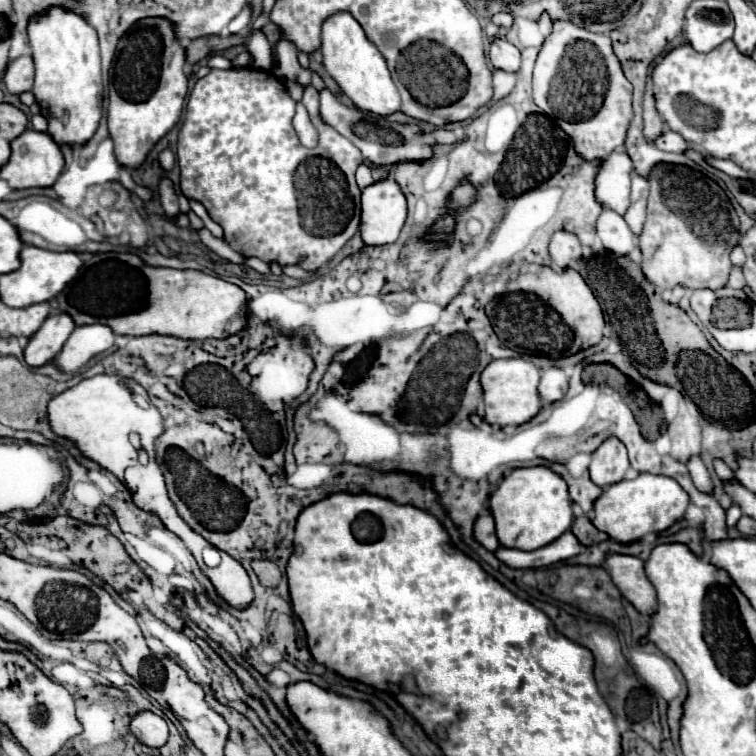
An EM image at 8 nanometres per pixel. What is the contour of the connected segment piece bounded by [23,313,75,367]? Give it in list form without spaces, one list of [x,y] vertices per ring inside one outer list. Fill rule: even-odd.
[[[57,313],[39,327],[39,331],[29,339],[25,347],[25,363],[29,367],[41,367],[45,363],[51,363],[69,335],[73,333],[75,323],[67,313]]]

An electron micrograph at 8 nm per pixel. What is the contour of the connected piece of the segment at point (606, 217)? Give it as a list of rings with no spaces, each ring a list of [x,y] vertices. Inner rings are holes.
[[[603,209],[597,219],[597,235],[601,237],[605,249],[615,255],[629,255],[637,247],[637,237],[631,229],[627,229],[625,219],[611,209]]]

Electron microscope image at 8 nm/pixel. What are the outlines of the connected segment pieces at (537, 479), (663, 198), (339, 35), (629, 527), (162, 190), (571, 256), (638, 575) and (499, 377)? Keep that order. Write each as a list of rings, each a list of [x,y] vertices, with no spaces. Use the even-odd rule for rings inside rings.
[[[547,467],[513,469],[499,489],[489,497],[489,509],[495,519],[495,533],[501,547],[535,551],[549,545],[571,529],[573,511],[567,483]]]
[[[657,165],[651,175],[651,193],[647,203],[647,221],[639,235],[639,249],[643,253],[643,273],[659,289],[673,289],[677,285],[687,289],[721,289],[729,281],[731,261],[729,253],[739,243],[739,217],[727,193],[707,175],[685,165]]]
[[[335,13],[323,23],[323,65],[327,73],[337,81],[341,91],[355,103],[361,111],[371,111],[375,115],[387,117],[397,113],[401,107],[399,91],[391,79],[387,63],[379,49],[365,37],[361,25],[349,13]]]
[[[639,473],[635,479],[625,479],[603,489],[601,497],[593,503],[595,517],[591,519],[591,523],[617,543],[633,543],[645,533],[659,533],[669,529],[683,517],[687,507],[689,497],[677,481],[663,475]]]
[[[163,179],[159,185],[159,201],[163,205],[165,215],[179,215],[179,205],[177,205],[177,195],[173,191],[173,183],[169,179]]]
[[[557,231],[549,243],[549,253],[553,259],[553,265],[559,267],[559,271],[567,269],[569,265],[575,265],[583,259],[581,243],[573,233]]]
[[[609,555],[605,565],[621,595],[643,615],[653,615],[657,609],[657,593],[645,575],[643,561],[631,555]]]
[[[495,359],[483,369],[479,381],[485,401],[483,419],[491,425],[521,425],[531,421],[541,409],[541,399],[537,393],[539,369],[525,359]]]

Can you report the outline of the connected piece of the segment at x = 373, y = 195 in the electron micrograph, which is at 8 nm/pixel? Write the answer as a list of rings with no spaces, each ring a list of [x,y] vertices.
[[[379,181],[361,191],[359,233],[365,245],[395,243],[407,219],[407,201],[395,181]]]

